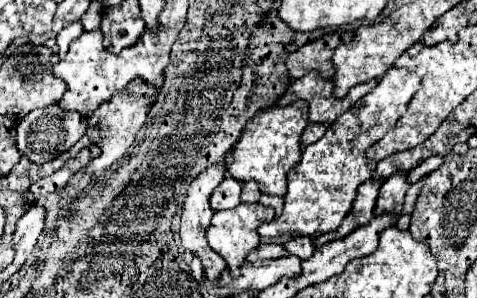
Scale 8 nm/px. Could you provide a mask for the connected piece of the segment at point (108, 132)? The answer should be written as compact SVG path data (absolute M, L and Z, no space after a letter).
M134 79L126 89L116 91L108 103L100 105L100 109L94 111L94 115L88 119L88 131L86 133L92 137L92 143L102 149L102 155L96 157L96 159L92 159L92 163L86 167L88 175L98 177L114 161L118 161L118 159L124 157L126 149L134 143L134 137L136 137L138 129L146 123L146 117L148 117L152 105L158 99L158 93L160 93L158 87L148 85L142 79Z

